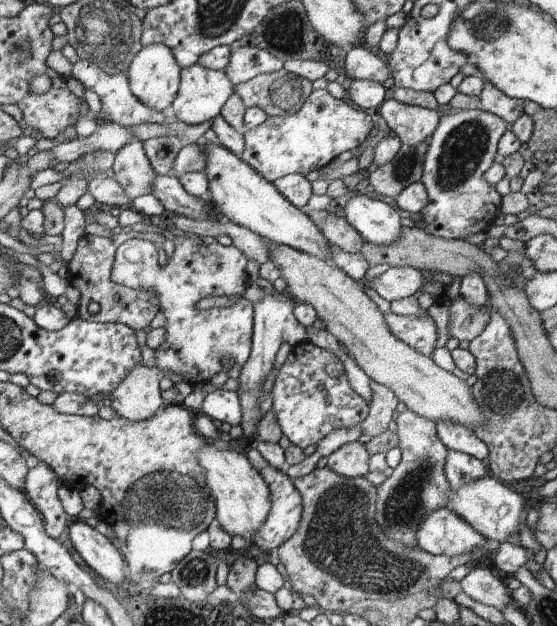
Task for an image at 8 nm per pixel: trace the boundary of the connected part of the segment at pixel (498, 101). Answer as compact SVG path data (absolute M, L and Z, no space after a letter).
M487 82L479 96L483 111L495 114L507 123L513 123L524 113L523 100L510 98Z

